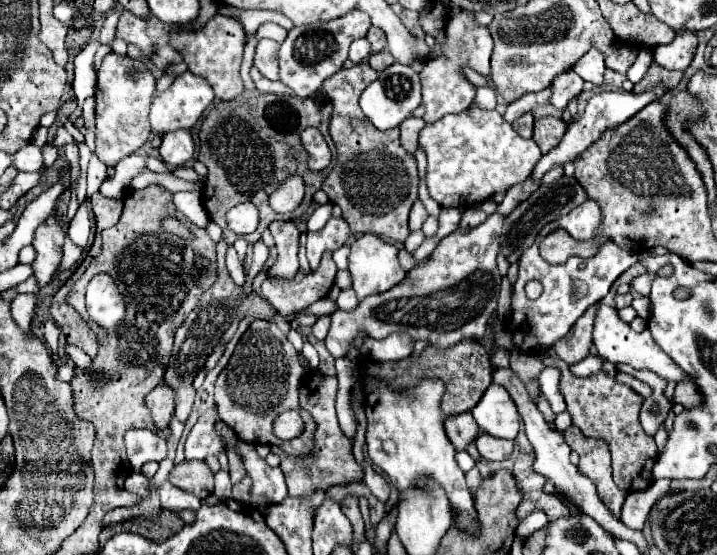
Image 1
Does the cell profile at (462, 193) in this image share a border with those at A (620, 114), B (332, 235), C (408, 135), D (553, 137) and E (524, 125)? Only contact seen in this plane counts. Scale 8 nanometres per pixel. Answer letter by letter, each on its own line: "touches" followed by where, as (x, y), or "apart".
A: touches (535, 164)
B: apart
C: touches (419, 135)
D: touches (537, 145)
E: touches (519, 134)

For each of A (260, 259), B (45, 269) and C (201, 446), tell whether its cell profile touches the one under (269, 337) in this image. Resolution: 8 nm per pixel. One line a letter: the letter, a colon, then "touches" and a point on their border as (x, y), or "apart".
A: apart
B: apart
C: touches (218, 413)

